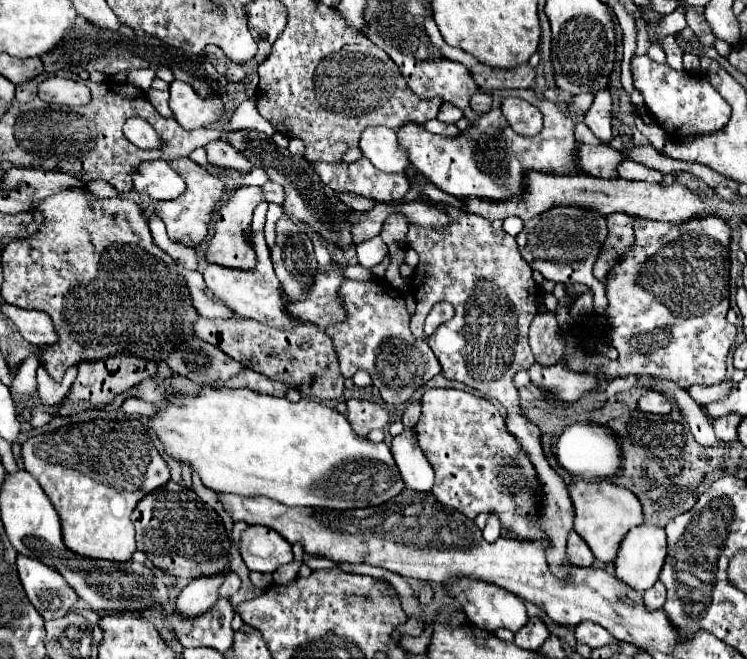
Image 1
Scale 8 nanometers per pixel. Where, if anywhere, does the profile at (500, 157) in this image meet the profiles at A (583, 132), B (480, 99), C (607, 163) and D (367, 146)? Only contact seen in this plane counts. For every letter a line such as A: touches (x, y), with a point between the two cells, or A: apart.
A: touches (573, 134)
B: touches (490, 105)
C: touches (576, 158)
D: touches (402, 149)

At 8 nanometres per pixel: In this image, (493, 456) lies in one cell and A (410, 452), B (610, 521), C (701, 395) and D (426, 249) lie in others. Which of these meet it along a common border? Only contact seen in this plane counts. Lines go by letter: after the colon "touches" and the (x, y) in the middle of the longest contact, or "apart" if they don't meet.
A: touches (426, 457)
B: apart
C: apart
D: touches (535, 474)

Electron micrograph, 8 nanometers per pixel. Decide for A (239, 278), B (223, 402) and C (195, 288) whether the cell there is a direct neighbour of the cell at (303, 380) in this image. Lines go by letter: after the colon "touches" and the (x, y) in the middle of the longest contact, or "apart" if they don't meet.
A: touches (269, 325)
B: touches (312, 398)
C: touches (218, 317)

